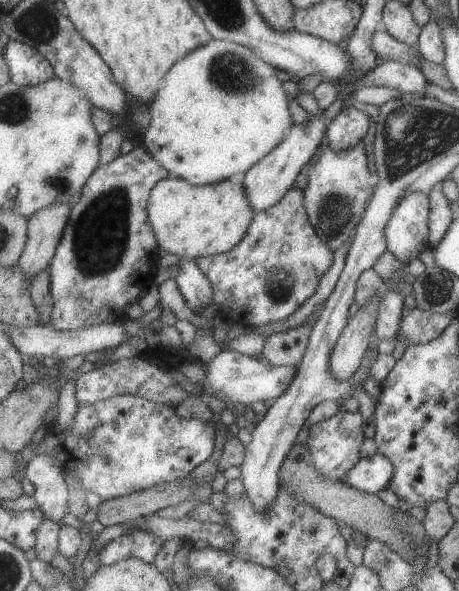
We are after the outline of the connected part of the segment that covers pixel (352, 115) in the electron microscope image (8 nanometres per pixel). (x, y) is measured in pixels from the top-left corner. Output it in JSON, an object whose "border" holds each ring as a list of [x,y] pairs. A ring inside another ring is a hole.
{"border":[[[347,106],[332,120],[327,129],[329,145],[332,150],[350,150],[363,142],[372,118],[361,106]]]}

